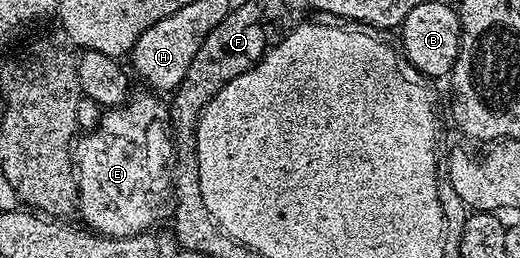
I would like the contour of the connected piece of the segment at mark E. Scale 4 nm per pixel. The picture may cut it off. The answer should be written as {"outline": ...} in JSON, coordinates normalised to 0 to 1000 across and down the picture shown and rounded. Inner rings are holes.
{"outline":[[[294,357],[283,364],[258,360],[235,411],[221,411],[200,430],[194,477],[181,496],[173,519],[158,516],[146,539],[144,562],[137,585],[140,601],[140,636],[148,667],[148,806],[146,826],[156,829],[156,845],[165,880],[183,907],[194,907],[200,922],[250,922],[262,907],[277,907],[296,888],[294,872],[302,860],[302,810],[317,783],[317,764],[325,752],[325,702],[333,690],[333,550],[325,539],[329,523],[329,477],[325,469],[325,434],[319,399],[308,395],[304,368]]]}

